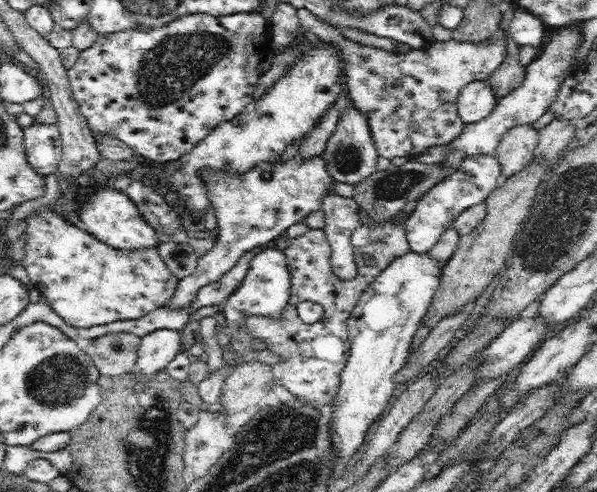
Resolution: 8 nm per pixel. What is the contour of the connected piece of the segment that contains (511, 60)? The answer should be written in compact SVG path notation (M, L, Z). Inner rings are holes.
M514 39L508 41L508 54L505 62L487 80L492 89L494 104L516 90L524 78L525 68L518 63L518 46L519 44Z

